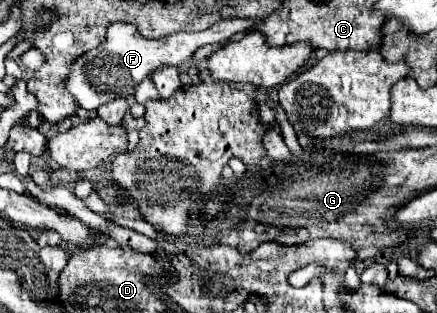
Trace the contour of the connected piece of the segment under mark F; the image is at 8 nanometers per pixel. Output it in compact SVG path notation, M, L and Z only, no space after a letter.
M222 20L202 32L194 32L194 34L192 32L176 32L166 38L144 40L132 24L114 22L108 28L106 42L94 50L90 50L88 54L80 56L80 60L74 62L72 72L68 76L70 82L66 84L66 88L68 88L68 92L72 92L72 96L76 96L76 100L80 102L80 106L84 110L96 110L98 106L102 106L118 96L128 96L128 92L132 88L136 88L136 84L140 84L150 72L158 70L160 66L164 66L164 64L180 66L200 46L226 42L238 32L250 32L252 24L256 24L256 22L252 22L252 20Z

